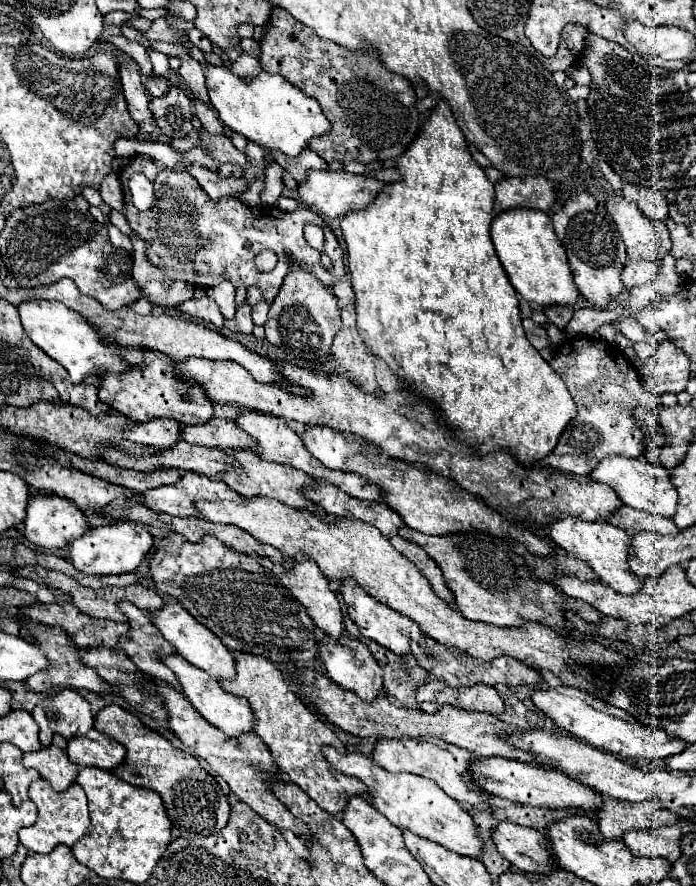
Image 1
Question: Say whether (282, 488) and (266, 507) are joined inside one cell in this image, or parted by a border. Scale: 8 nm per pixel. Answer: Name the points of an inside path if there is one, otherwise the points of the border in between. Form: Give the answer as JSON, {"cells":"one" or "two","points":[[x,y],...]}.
{"cells":"two","points":[[243,497],[267,496],[294,508],[307,508],[311,510],[311,513],[317,513],[318,508]]}

